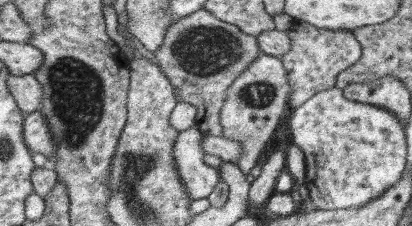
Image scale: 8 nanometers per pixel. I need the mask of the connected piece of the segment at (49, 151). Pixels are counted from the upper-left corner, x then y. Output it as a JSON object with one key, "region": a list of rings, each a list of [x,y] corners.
{"region":[[[40,110],[25,115],[22,120],[24,143],[32,153],[41,152],[48,160],[54,153],[55,142],[52,141],[51,128],[48,127],[45,117]]]}

